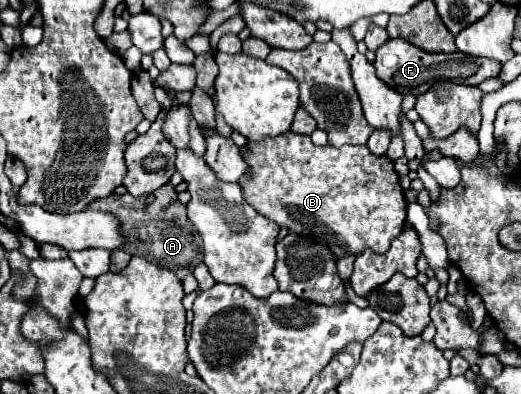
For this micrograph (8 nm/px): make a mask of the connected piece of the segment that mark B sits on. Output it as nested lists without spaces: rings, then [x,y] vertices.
[[[288,133],[286,137],[272,137],[258,145],[248,143],[242,157],[252,169],[252,175],[246,177],[246,181],[240,181],[246,201],[280,227],[288,227],[298,235],[326,245],[338,259],[358,255],[368,247],[376,253],[384,253],[384,249],[390,247],[390,241],[402,233],[402,225],[406,221],[406,199],[404,189],[398,183],[394,163],[386,155],[372,155],[366,145],[318,147],[312,143],[310,135]]]

